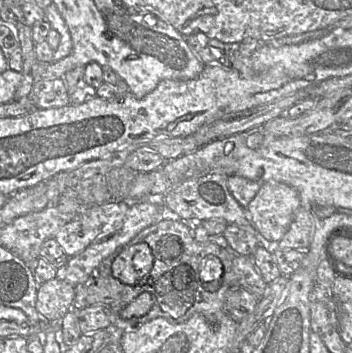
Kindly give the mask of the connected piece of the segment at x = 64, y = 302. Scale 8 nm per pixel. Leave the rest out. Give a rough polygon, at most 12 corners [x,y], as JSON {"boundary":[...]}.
{"boundary":[[58,277],[39,284],[36,308],[60,321],[72,308],[75,287]]}

